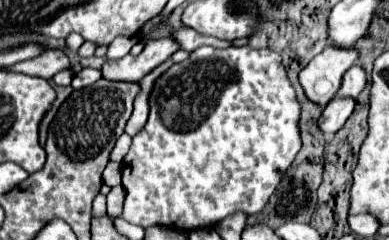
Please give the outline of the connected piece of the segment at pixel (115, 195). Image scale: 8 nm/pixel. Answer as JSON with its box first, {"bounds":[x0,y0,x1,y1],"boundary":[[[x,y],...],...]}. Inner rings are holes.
{"bounds":[108,187,124,217],"boundary":[[[112,187],[108,193],[108,215],[110,217],[118,217],[122,213],[122,203],[124,203],[124,189]]]}

